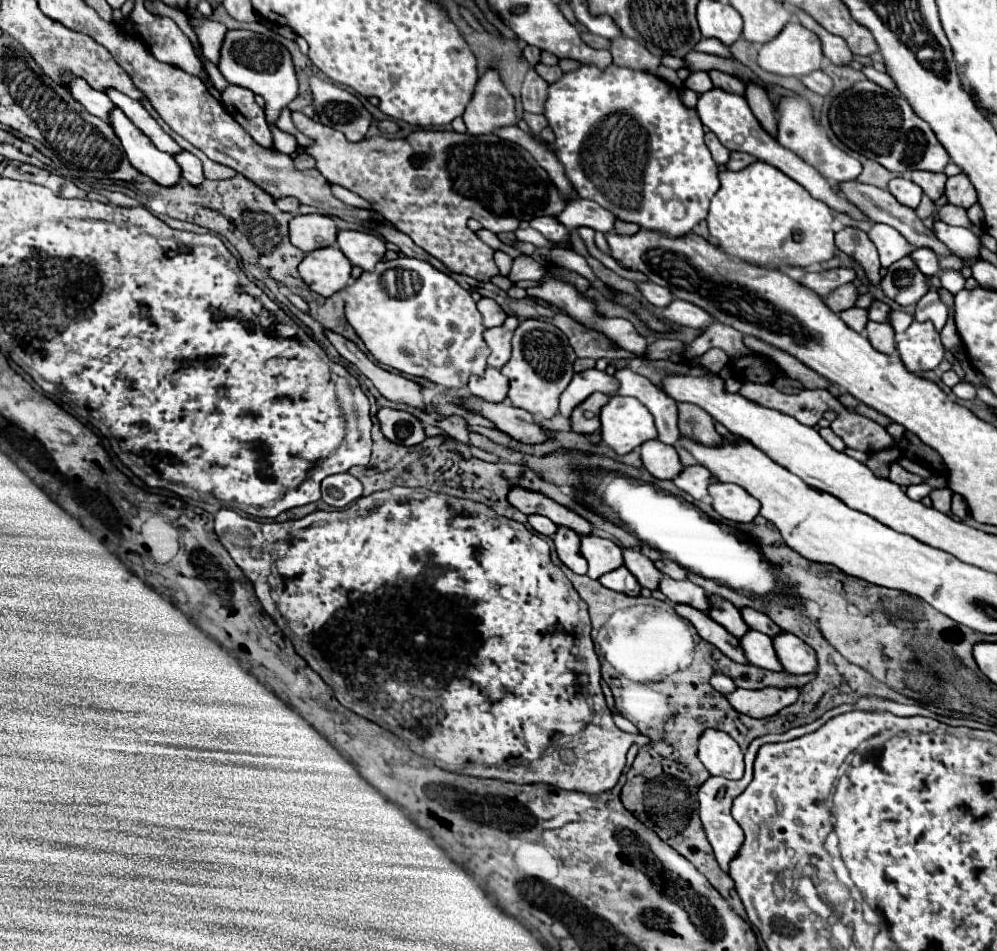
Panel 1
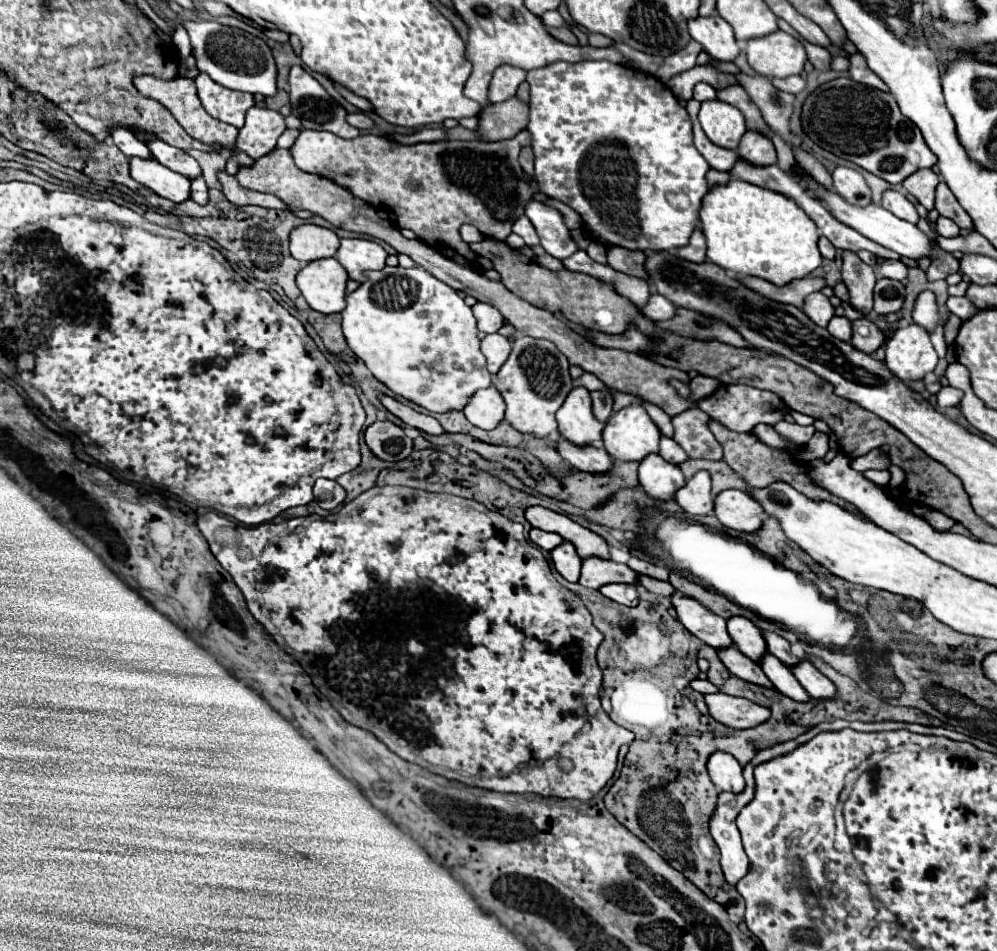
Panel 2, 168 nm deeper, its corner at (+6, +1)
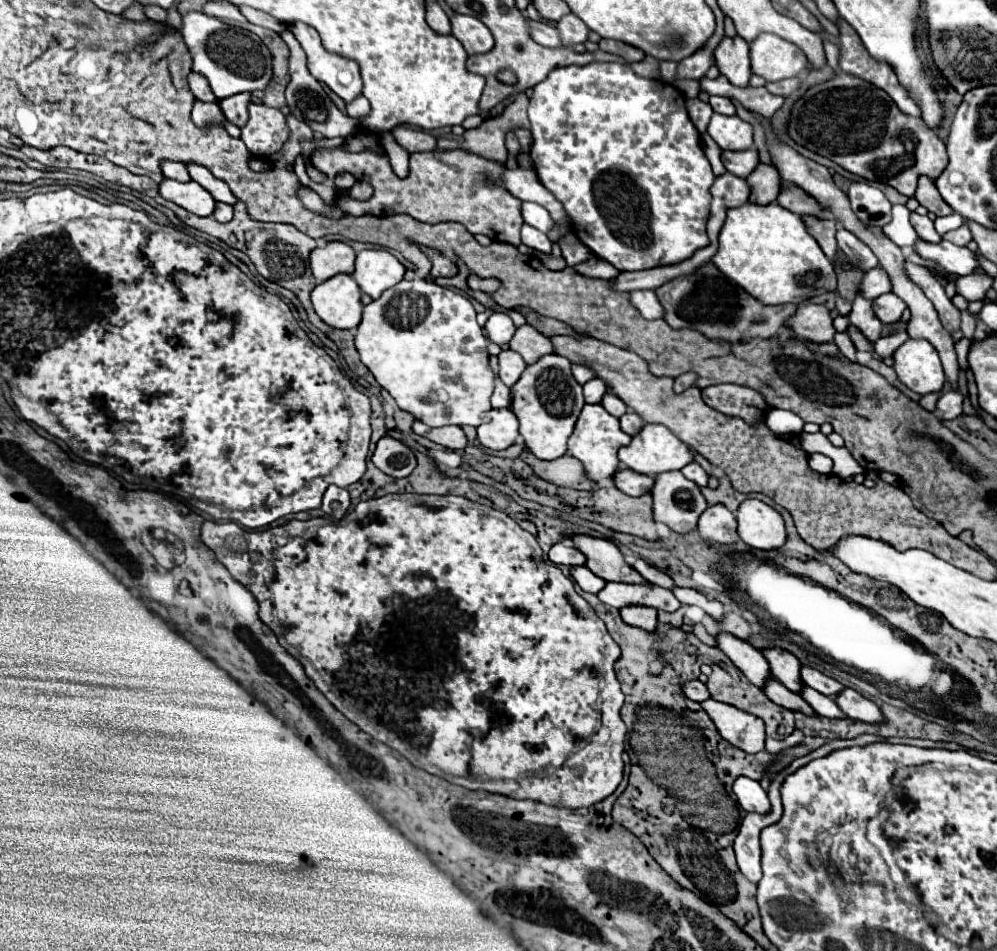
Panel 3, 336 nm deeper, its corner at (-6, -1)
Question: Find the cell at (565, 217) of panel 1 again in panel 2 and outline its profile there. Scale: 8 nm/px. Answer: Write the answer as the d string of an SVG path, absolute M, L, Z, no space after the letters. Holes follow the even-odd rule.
M533 200L525 208L525 216L533 222L533 226L541 238L541 246L545 248L547 254L551 254L559 260L565 260L567 256L577 252L577 248L565 248L565 242L569 242L569 230L565 226L563 216L559 216L559 212L555 212L555 208Z

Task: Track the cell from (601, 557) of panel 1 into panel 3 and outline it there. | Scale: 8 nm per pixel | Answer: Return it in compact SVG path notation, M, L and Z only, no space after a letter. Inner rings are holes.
M607 582L607 586L597 596L603 604L615 610L621 610L623 606L651 606L655 610L675 612L681 606L671 590L653 584L635 586L635 584Z

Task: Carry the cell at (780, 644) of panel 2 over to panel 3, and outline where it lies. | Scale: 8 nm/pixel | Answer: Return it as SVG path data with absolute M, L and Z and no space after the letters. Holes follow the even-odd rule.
M801 666L801 678L809 688L813 688L825 696L837 696L843 690L843 684L839 684L837 680L833 680L809 666Z

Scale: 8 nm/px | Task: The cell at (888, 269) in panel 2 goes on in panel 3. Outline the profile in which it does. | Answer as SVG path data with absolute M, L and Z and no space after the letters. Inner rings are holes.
M871 268L863 274L859 286L857 286L857 294L861 294L867 300L875 300L881 294L891 292L891 282L885 270L881 268Z

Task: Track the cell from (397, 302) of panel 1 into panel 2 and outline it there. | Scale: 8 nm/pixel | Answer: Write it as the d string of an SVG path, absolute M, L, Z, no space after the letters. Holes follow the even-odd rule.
M385 266L369 272L369 278L359 284L357 290L345 296L343 308L343 334L349 340L349 348L367 364L377 380L389 386L395 394L413 400L433 414L447 410L463 410L469 396L491 384L491 374L485 368L483 352L479 350L477 322L471 308L463 298L447 284L431 276L427 270L413 266ZM399 292L409 298L409 304L399 304Z

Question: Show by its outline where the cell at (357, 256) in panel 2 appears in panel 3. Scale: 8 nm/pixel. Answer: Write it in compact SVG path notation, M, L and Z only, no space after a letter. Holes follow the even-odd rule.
M385 248L363 250L355 262L355 282L359 284L361 292L369 294L373 300L383 294L383 290L395 286L403 280L405 266L391 256Z

